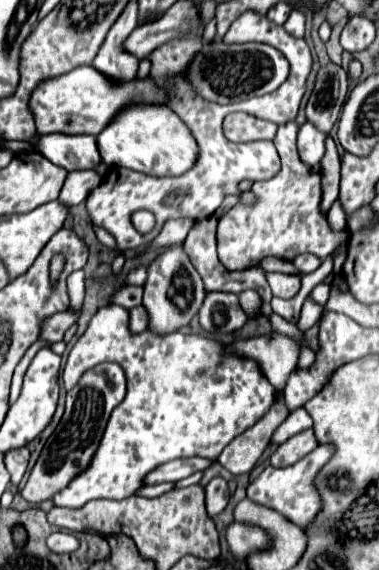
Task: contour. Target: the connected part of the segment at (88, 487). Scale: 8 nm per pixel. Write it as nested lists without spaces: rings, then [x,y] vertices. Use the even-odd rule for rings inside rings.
[[[108,304],[100,308],[92,316],[88,330],[70,350],[62,374],[64,388],[74,388],[74,372],[88,372],[88,368],[102,362],[116,362],[122,366],[128,380],[128,394],[112,412],[112,418],[108,420],[104,436],[100,440],[100,448],[96,450],[96,456],[92,456],[92,464],[88,464],[88,468],[80,472],[80,476],[74,476],[66,488],[52,496],[54,506],[80,508],[94,498],[124,500],[136,496],[136,492],[144,488],[144,478],[156,466],[178,460],[182,456],[202,456],[216,460],[218,454],[238,434],[256,424],[264,416],[264,412],[270,410],[276,398],[276,388],[268,382],[256,360],[228,354],[226,344],[222,344],[220,340],[206,338],[202,334],[174,332],[166,338],[160,338],[150,332],[140,332],[134,336],[128,330],[128,310],[118,304]]]

